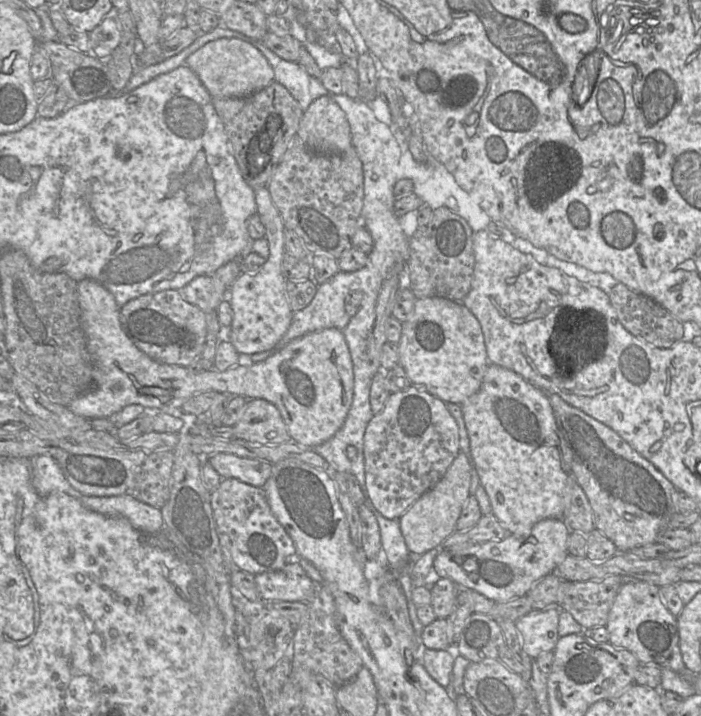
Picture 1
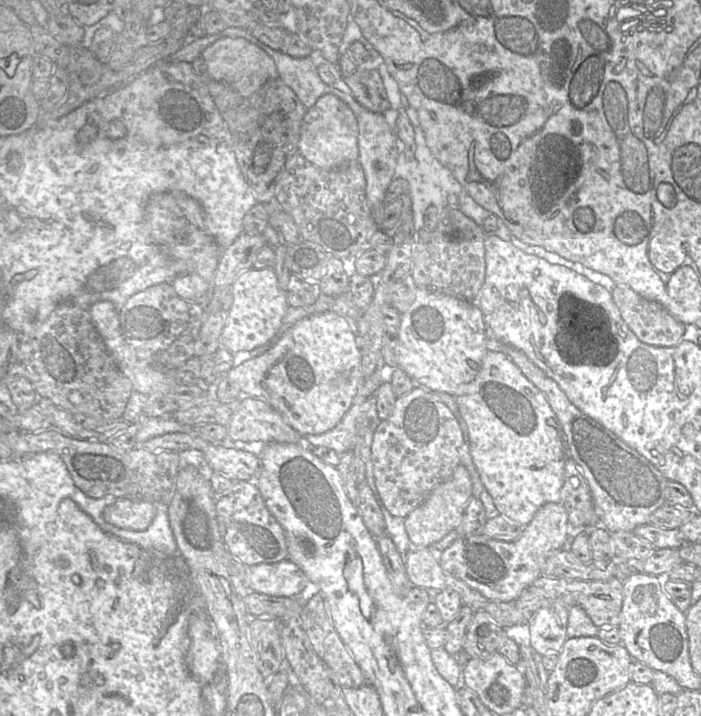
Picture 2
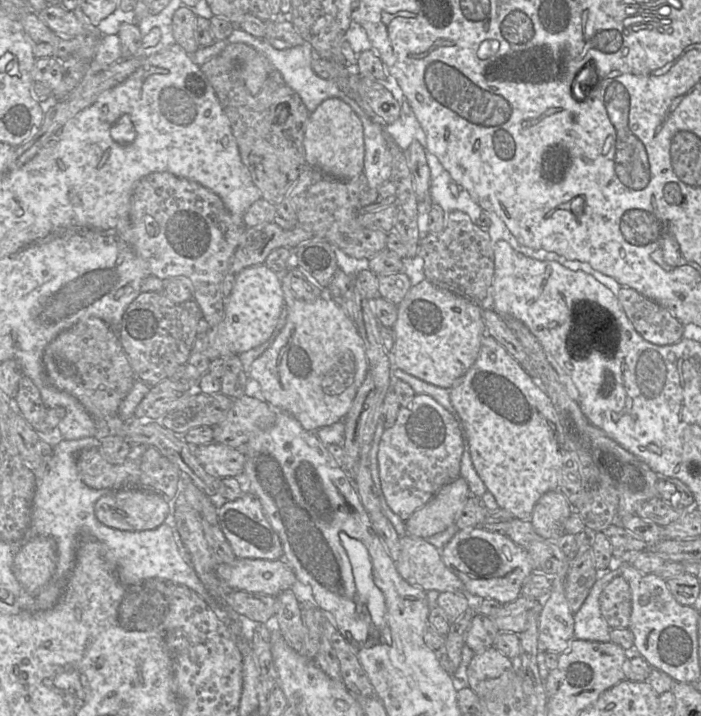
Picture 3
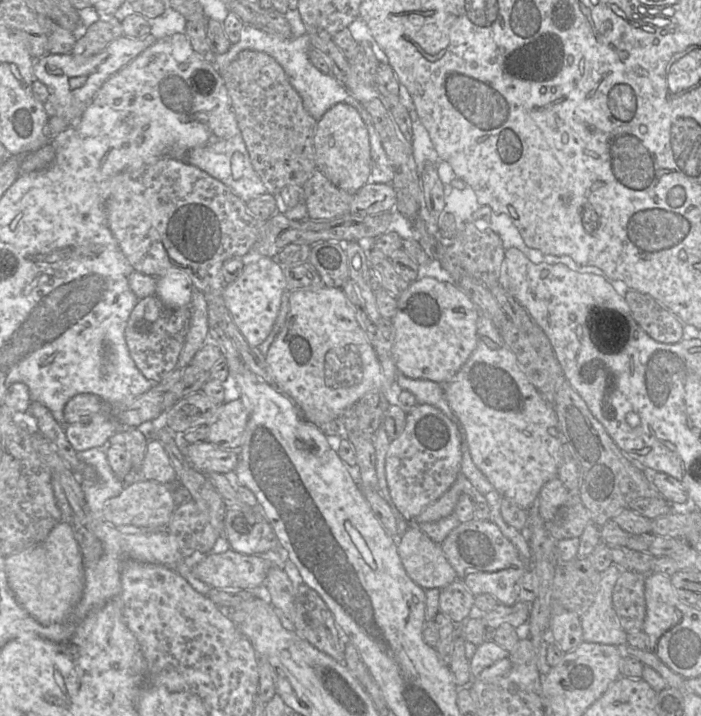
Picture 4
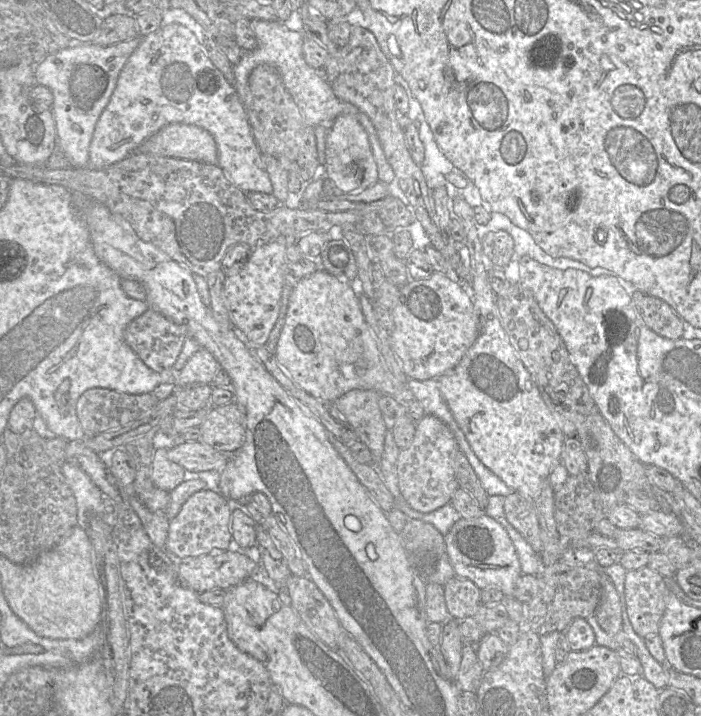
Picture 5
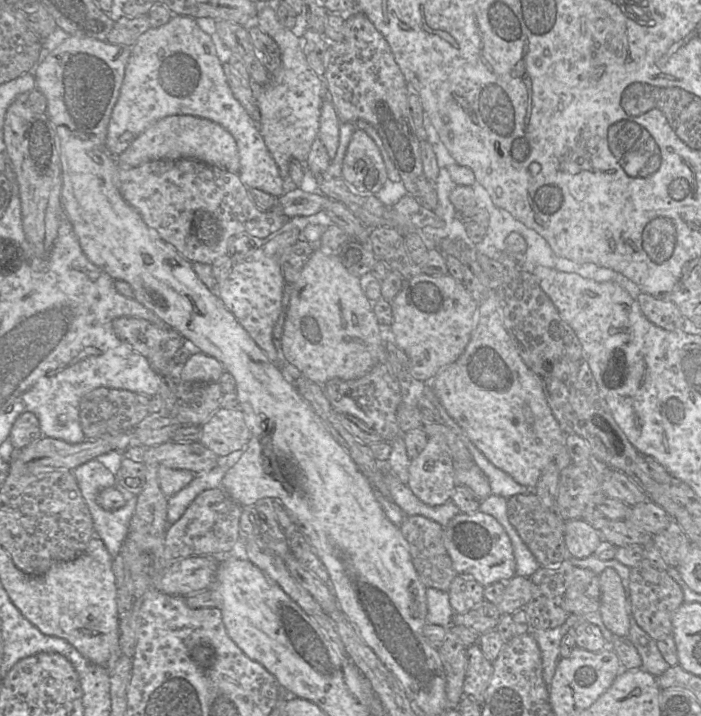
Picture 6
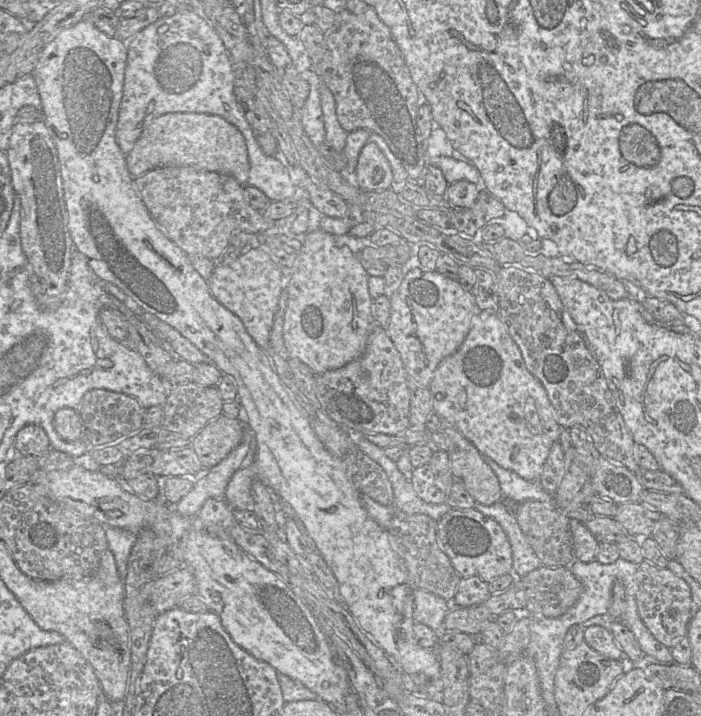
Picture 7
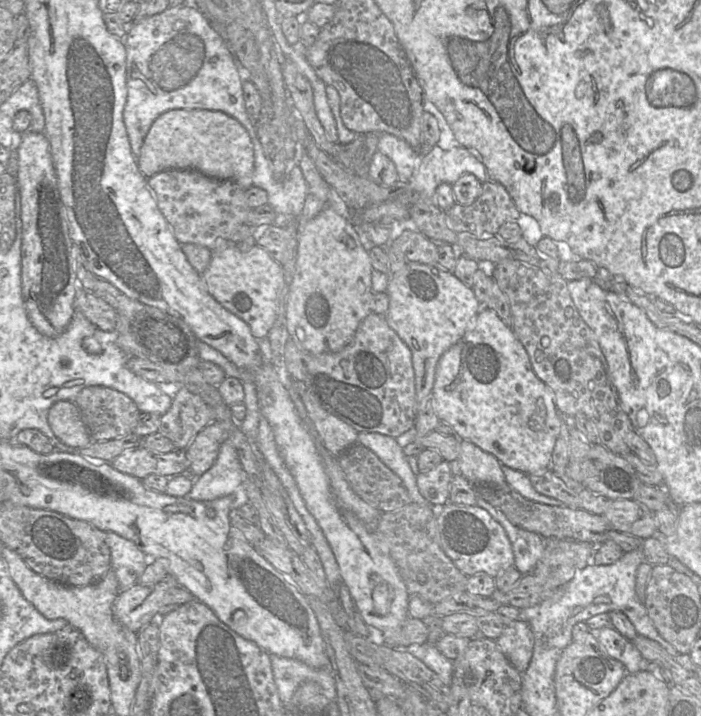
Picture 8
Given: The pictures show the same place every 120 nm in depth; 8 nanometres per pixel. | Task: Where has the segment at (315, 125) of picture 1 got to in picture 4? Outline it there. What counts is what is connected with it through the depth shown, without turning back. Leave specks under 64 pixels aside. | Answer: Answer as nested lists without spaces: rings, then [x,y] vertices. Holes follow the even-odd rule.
[[[337,103],[317,120],[314,150],[316,169],[336,187],[349,193],[356,193],[369,182],[371,172],[369,134],[361,116],[352,106]]]

